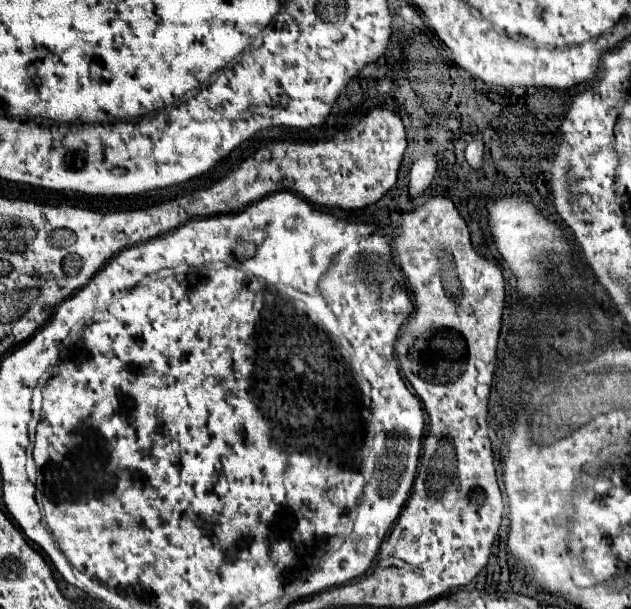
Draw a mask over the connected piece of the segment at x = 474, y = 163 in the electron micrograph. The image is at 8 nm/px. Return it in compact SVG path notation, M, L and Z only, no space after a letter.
M476 136L468 148L466 148L466 160L472 168L480 168L482 166L482 138Z

